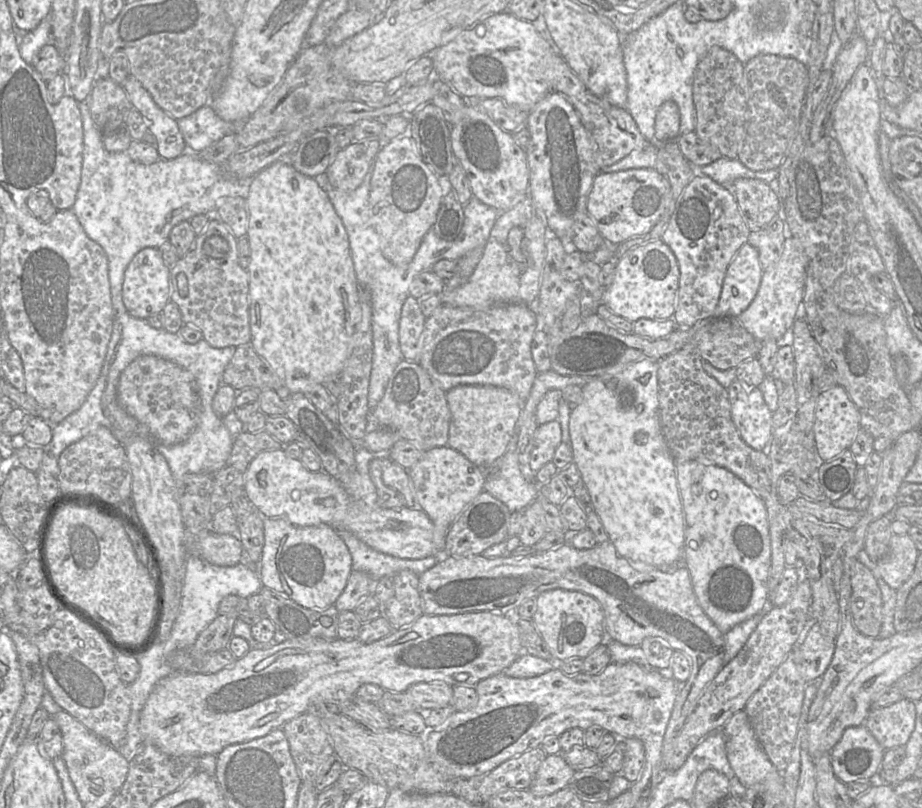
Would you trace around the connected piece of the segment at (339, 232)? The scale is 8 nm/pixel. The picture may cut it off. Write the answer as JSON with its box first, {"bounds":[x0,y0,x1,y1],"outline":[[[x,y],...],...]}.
{"bounds":[246,159,361,394],"outline":[[[288,159],[274,162],[253,177],[246,207],[250,244],[249,345],[272,367],[290,394],[305,394],[314,385],[324,384],[328,376],[341,374],[361,319],[359,283],[348,234],[328,194],[315,178],[295,170]]]}

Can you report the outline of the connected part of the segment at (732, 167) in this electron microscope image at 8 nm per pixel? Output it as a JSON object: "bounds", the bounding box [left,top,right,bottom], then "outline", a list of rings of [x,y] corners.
{"bounds":[694,157,778,186],"outline":[[[722,157],[709,165],[695,168],[694,176],[705,175],[721,185],[730,186],[739,178],[759,179],[771,183],[777,178],[778,172],[778,168],[767,171],[753,171],[744,166],[738,158]]]}

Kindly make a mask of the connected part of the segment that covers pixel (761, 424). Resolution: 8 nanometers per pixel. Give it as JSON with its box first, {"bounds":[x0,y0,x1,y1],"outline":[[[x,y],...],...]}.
{"bounds":[727,379,773,451],"outline":[[[735,379],[727,388],[731,402],[731,416],[741,438],[751,448],[766,451],[773,435],[773,413],[759,387],[748,391]]]}

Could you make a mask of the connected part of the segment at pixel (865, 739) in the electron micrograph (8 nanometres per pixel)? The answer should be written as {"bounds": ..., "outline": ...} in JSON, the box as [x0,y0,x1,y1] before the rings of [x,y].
{"bounds":[830,724,885,784],"outline":[[[864,724],[849,727],[830,751],[834,774],[845,784],[874,777],[885,751]]]}

